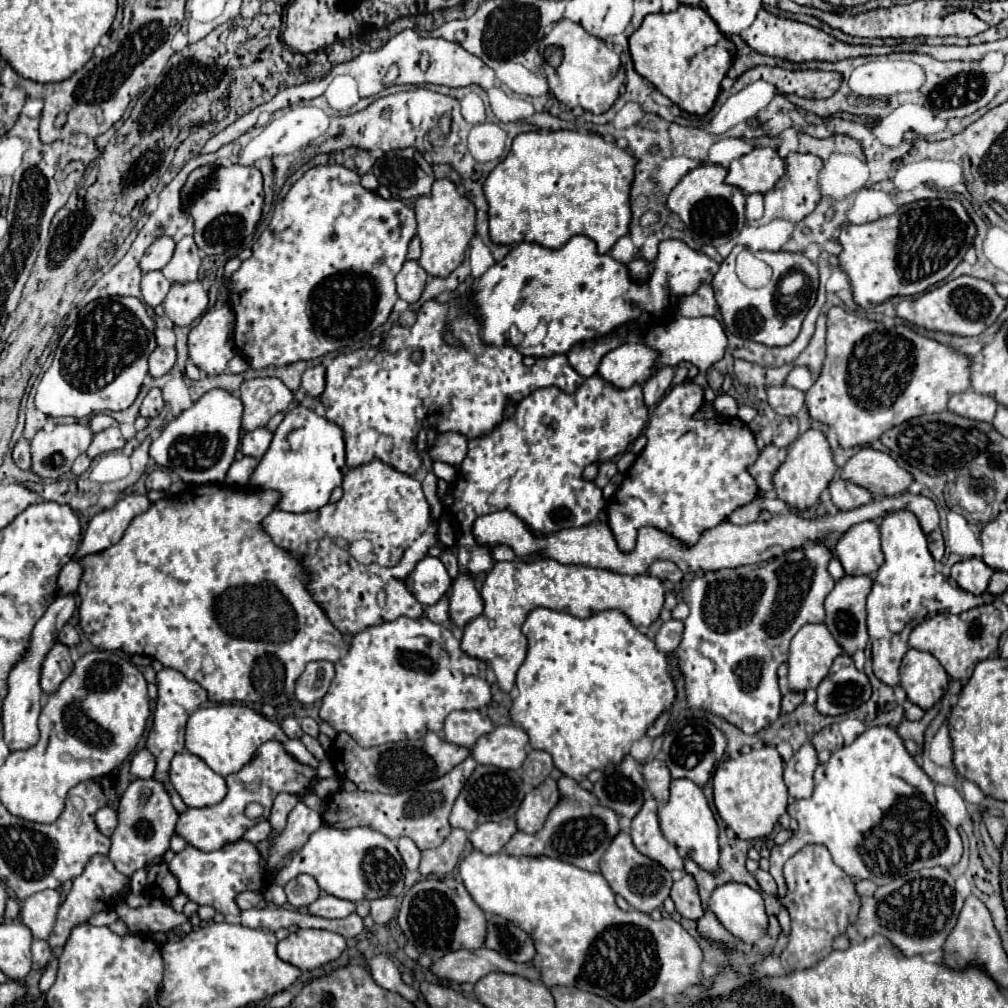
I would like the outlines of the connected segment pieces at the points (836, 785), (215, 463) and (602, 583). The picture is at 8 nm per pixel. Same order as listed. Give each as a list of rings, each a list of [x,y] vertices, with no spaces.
[[[876,726],[860,734],[850,746],[834,750],[826,764],[820,764],[814,772],[814,794],[804,800],[788,804],[788,814],[798,822],[798,830],[792,838],[772,848],[770,874],[782,876],[784,862],[794,856],[806,844],[822,844],[832,854],[832,860],[854,880],[872,880],[878,886],[900,878],[902,874],[916,872],[934,866],[952,866],[962,856],[962,840],[956,828],[952,828],[936,810],[934,782],[906,752],[902,738],[894,728]]]
[[[210,390],[196,404],[176,416],[150,444],[150,458],[168,472],[178,474],[186,484],[222,484],[234,462],[242,432],[242,402],[226,390]]]
[[[520,558],[512,562],[496,562],[488,572],[480,590],[484,600],[484,612],[474,618],[466,628],[460,642],[462,652],[470,658],[484,660],[496,674],[496,682],[502,692],[514,688],[514,674],[526,658],[526,638],[522,638],[522,624],[534,608],[556,608],[576,618],[590,618],[604,610],[620,610],[636,628],[648,628],[662,610],[664,586],[654,576],[626,576],[604,568],[590,568],[582,564],[560,564],[554,558],[536,558],[524,562]]]

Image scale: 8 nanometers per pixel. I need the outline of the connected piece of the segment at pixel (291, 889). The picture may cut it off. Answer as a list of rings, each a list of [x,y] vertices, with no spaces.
[[[300,874],[298,878],[284,884],[284,892],[288,896],[288,904],[294,906],[294,908],[310,906],[320,896],[318,884],[308,874]]]

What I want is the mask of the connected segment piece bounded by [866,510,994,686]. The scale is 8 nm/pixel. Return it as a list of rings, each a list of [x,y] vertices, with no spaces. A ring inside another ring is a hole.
[[[908,510],[892,512],[882,518],[882,552],[884,552],[884,564],[876,572],[872,592],[868,596],[868,636],[872,642],[872,664],[874,674],[888,686],[896,686],[900,682],[898,668],[900,660],[908,650],[908,634],[914,626],[924,622],[928,614],[934,612],[952,612],[960,614],[964,610],[970,610],[974,606],[986,604],[994,598],[990,594],[974,596],[966,594],[966,590],[960,590],[960,586],[944,578],[934,568],[934,558],[928,552],[926,534],[922,534],[922,528],[918,526],[918,518],[910,514]]]

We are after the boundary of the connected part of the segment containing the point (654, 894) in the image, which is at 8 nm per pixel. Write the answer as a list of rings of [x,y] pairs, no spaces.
[[[620,832],[614,842],[610,844],[610,848],[606,850],[606,854],[600,860],[600,872],[606,878],[608,886],[620,894],[632,908],[640,910],[640,912],[652,912],[656,908],[662,908],[662,902],[668,898],[670,888],[672,888],[672,876],[666,868],[662,868],[658,862],[646,858],[644,854],[640,854],[634,844],[630,834]]]

